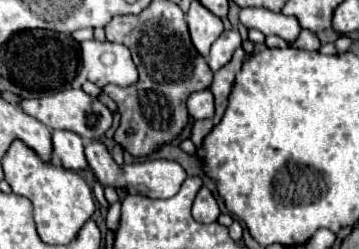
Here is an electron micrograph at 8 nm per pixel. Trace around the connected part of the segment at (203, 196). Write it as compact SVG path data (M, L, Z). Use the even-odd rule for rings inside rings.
M201 187L193 201L193 219L199 223L213 223L219 215L219 205L207 187Z

